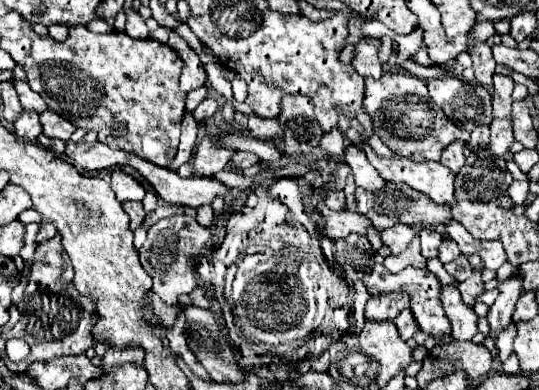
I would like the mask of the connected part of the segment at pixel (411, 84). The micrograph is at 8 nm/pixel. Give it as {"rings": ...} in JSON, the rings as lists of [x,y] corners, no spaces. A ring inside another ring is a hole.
{"rings":[[[385,72],[379,80],[365,80],[363,108],[371,116],[375,134],[387,146],[391,146],[393,152],[415,162],[437,162],[451,142],[469,142],[469,132],[457,128],[451,120],[447,120],[447,116],[443,116],[443,110],[431,100],[427,92],[425,80],[417,76]]]}

